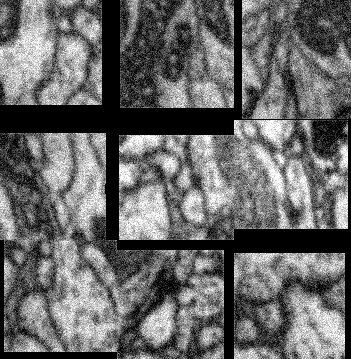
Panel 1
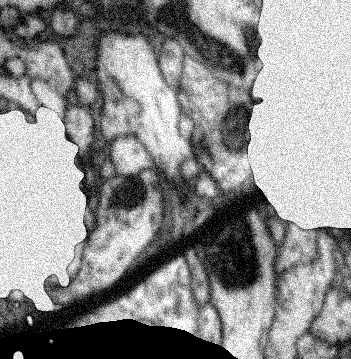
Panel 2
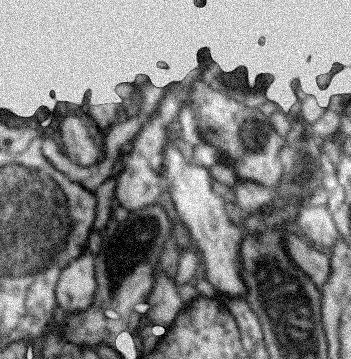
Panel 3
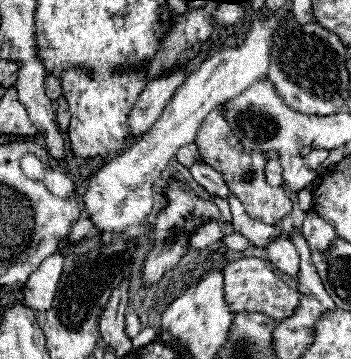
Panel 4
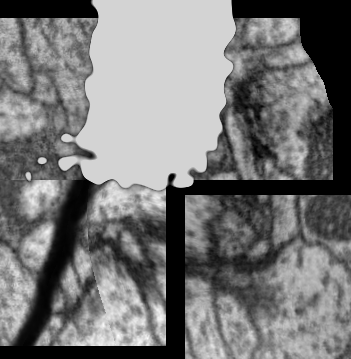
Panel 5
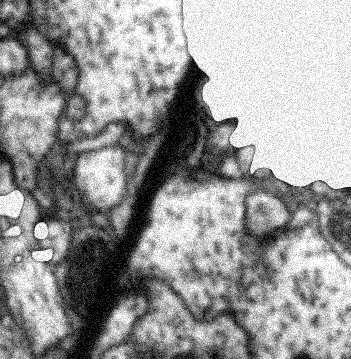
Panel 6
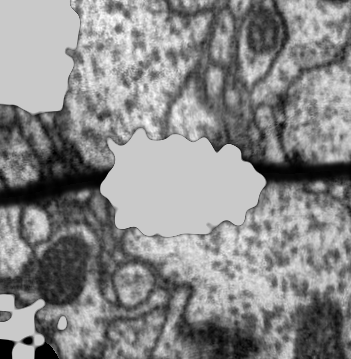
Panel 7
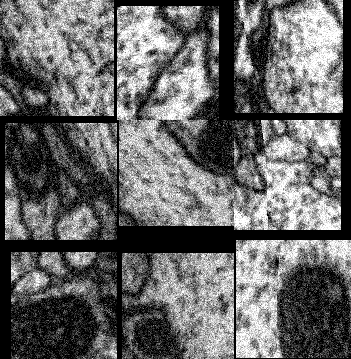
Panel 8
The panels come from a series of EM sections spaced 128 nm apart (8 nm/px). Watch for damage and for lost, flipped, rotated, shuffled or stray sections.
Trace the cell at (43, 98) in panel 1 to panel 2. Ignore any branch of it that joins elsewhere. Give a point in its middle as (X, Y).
(300, 294)

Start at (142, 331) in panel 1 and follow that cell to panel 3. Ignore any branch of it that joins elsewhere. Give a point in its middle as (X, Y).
(75, 290)

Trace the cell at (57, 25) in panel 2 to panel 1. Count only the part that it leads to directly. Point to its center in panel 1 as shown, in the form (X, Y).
(273, 317)

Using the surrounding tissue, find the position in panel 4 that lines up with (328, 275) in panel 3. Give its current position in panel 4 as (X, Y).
(305, 320)

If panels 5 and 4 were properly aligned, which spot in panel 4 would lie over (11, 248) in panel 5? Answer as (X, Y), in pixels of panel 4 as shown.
(14, 279)

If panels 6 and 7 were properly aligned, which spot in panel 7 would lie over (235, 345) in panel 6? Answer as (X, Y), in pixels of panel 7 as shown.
(262, 338)

